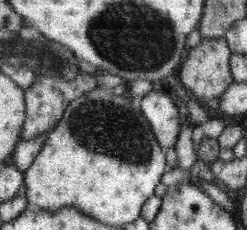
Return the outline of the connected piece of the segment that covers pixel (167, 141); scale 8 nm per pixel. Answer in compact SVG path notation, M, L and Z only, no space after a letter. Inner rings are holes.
M155 86L141 101L141 110L152 124L158 142L162 148L176 148L182 132L184 109L174 104L174 98L168 95L161 86Z

